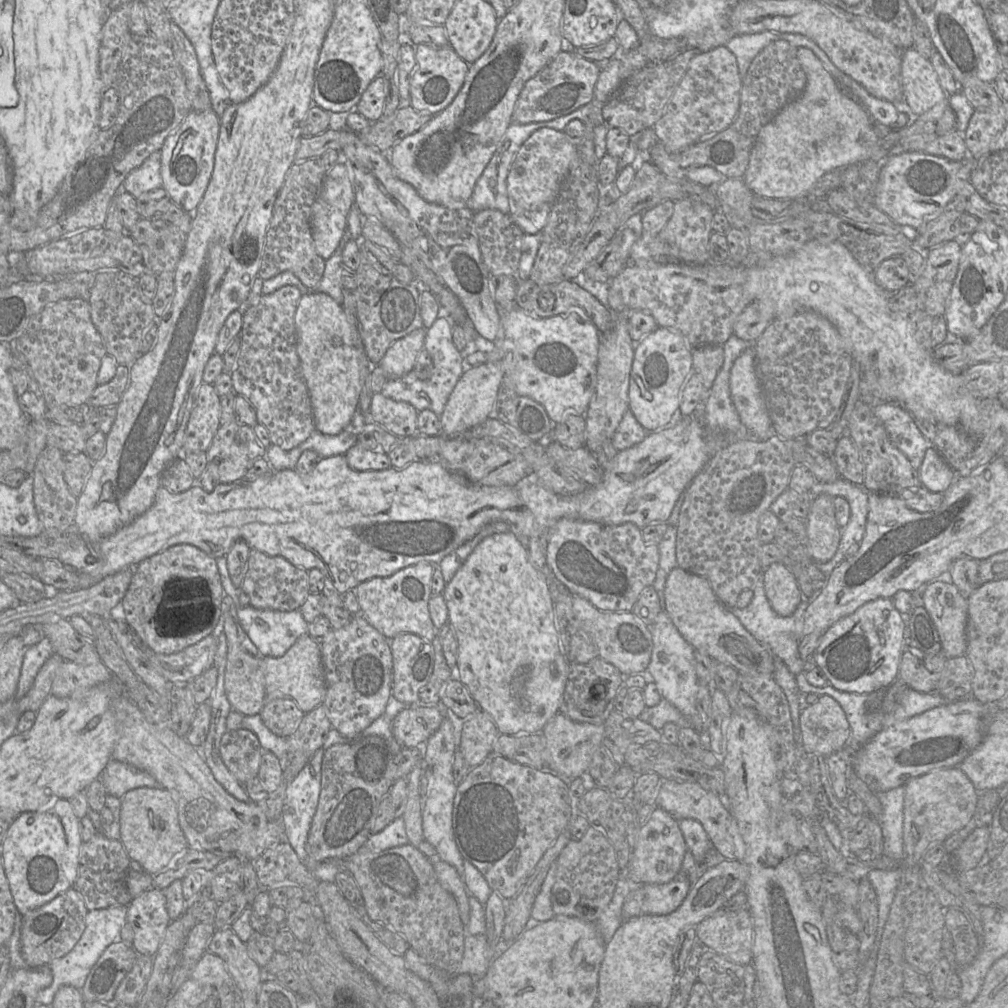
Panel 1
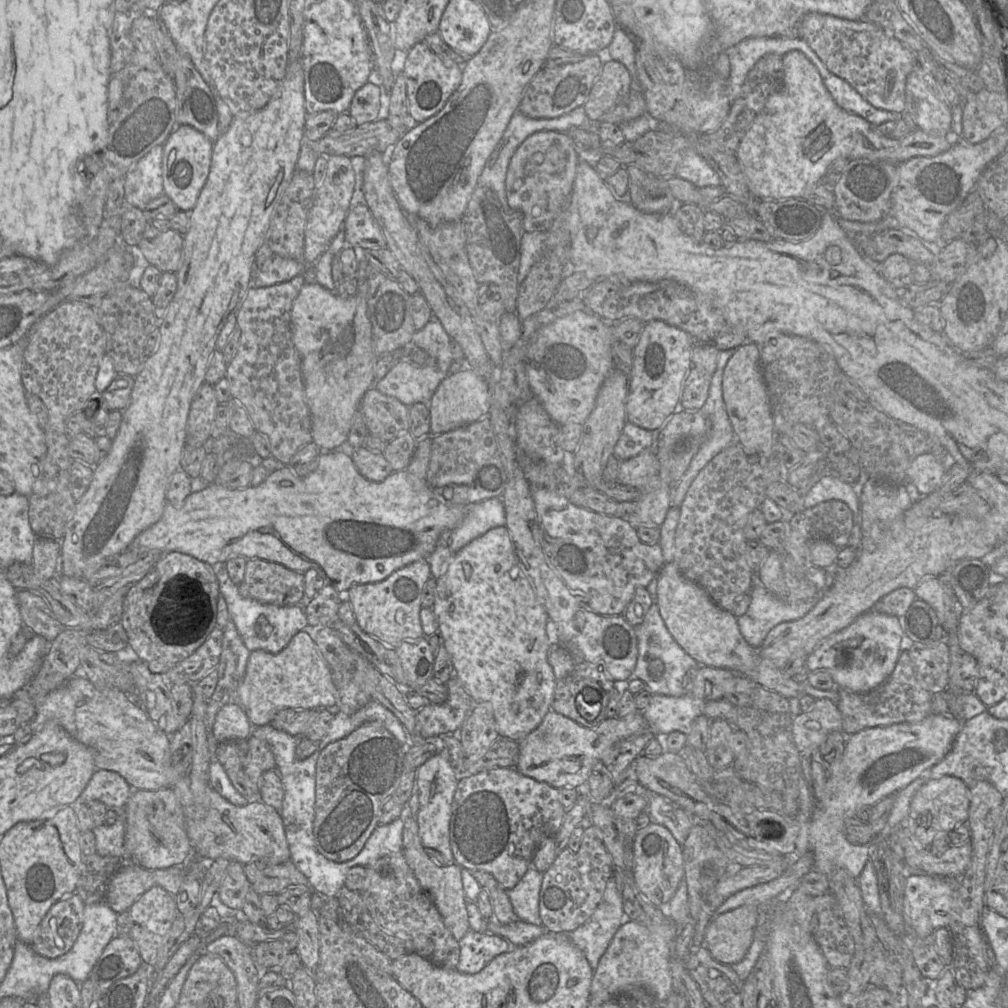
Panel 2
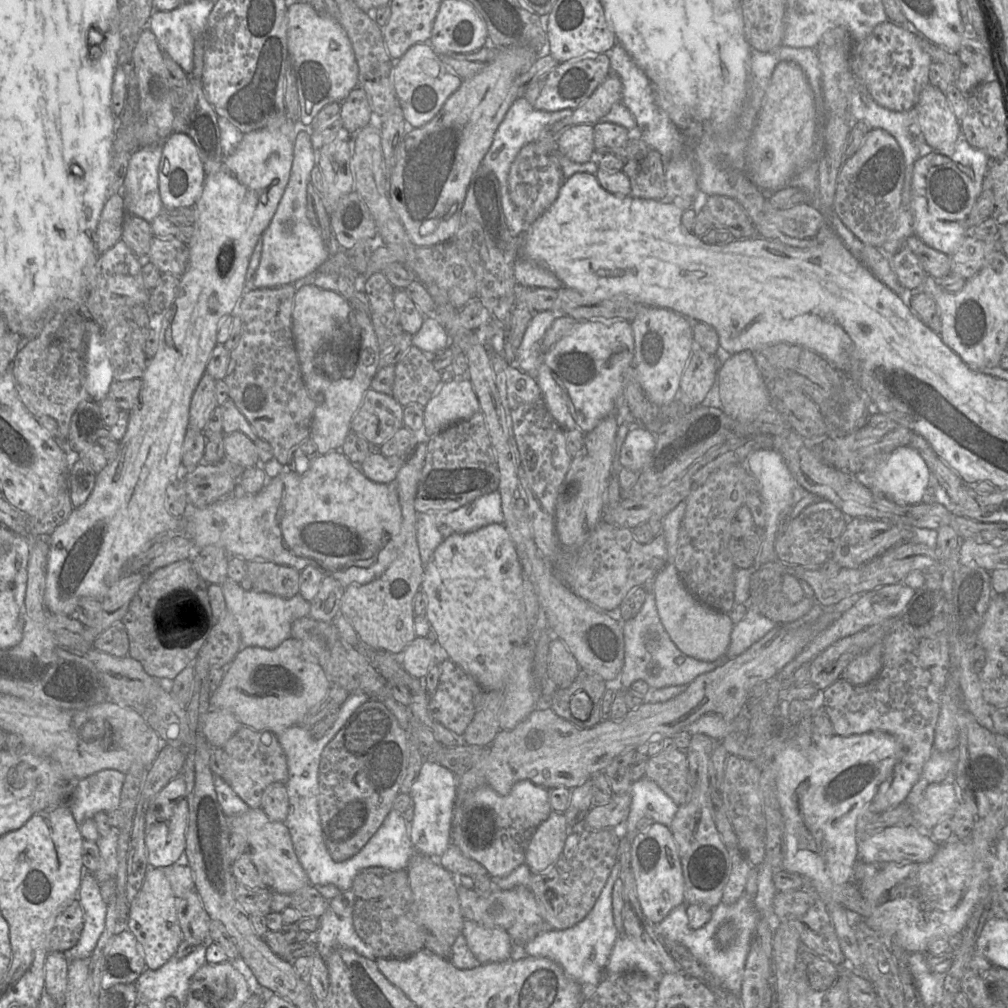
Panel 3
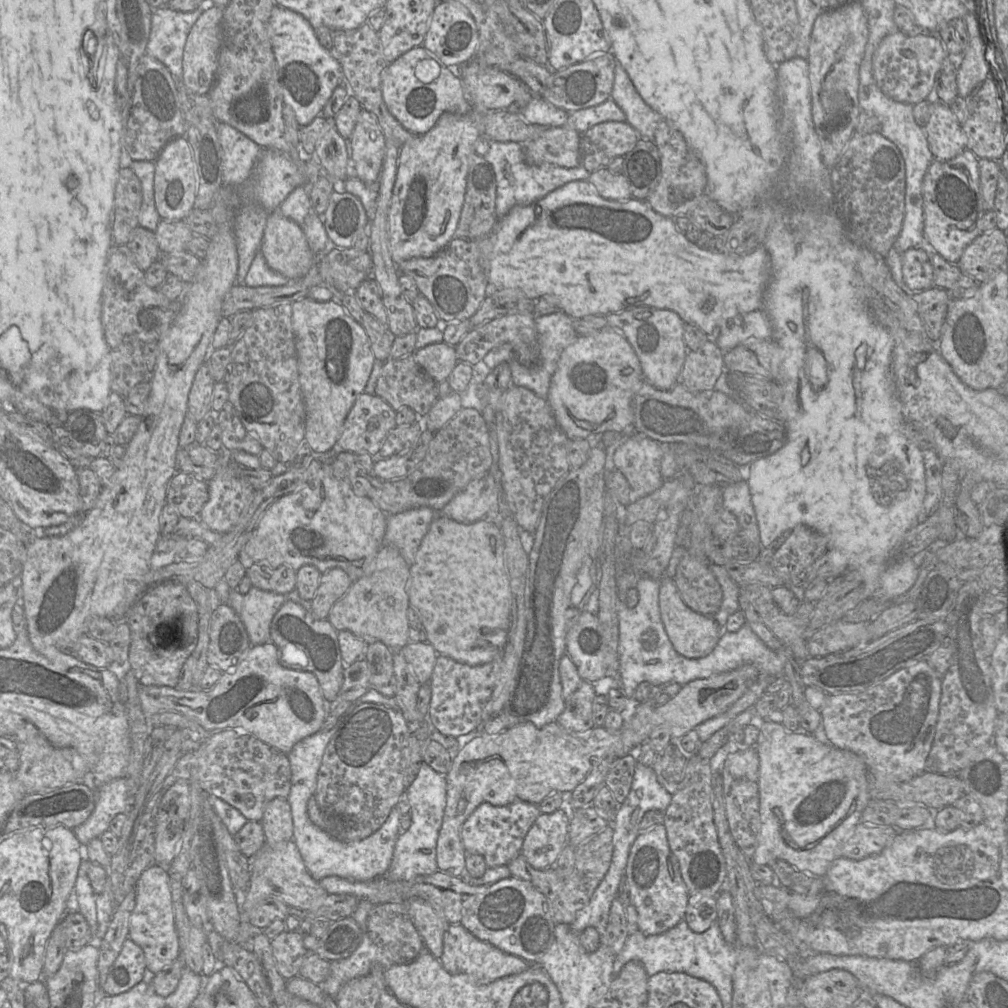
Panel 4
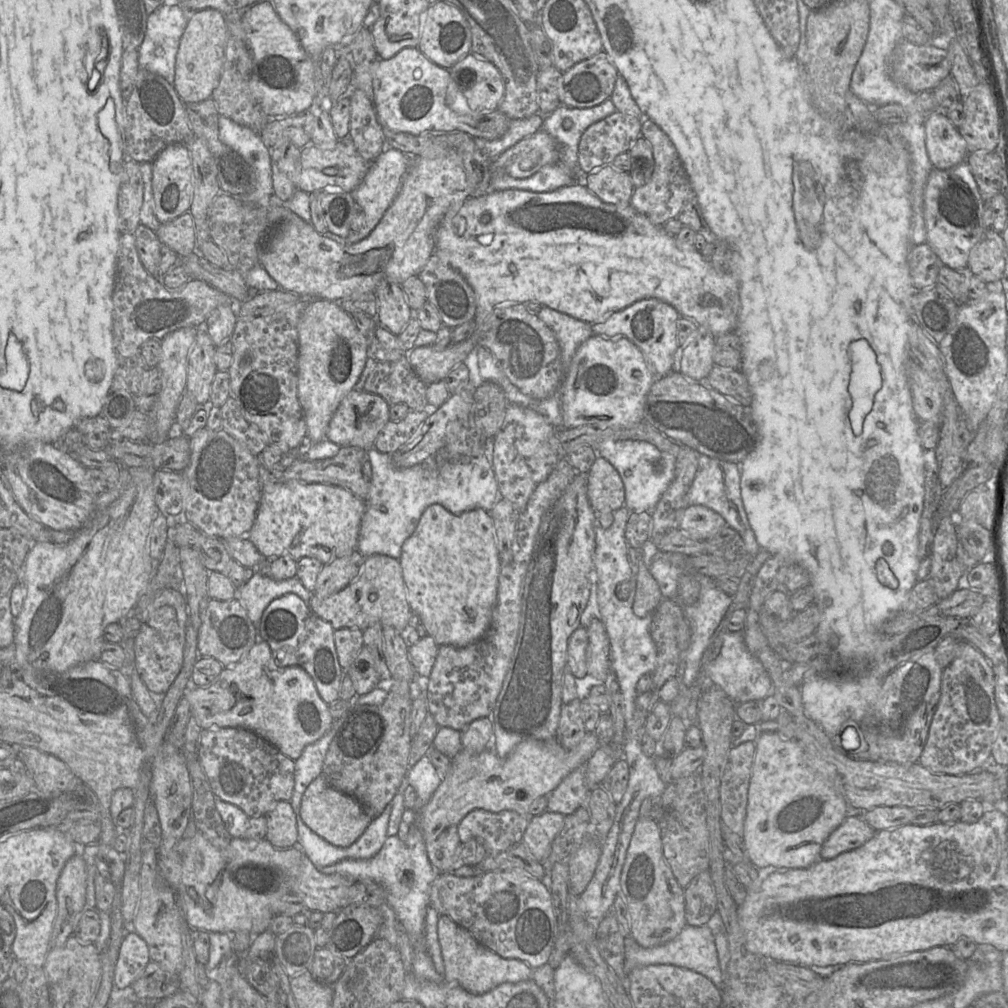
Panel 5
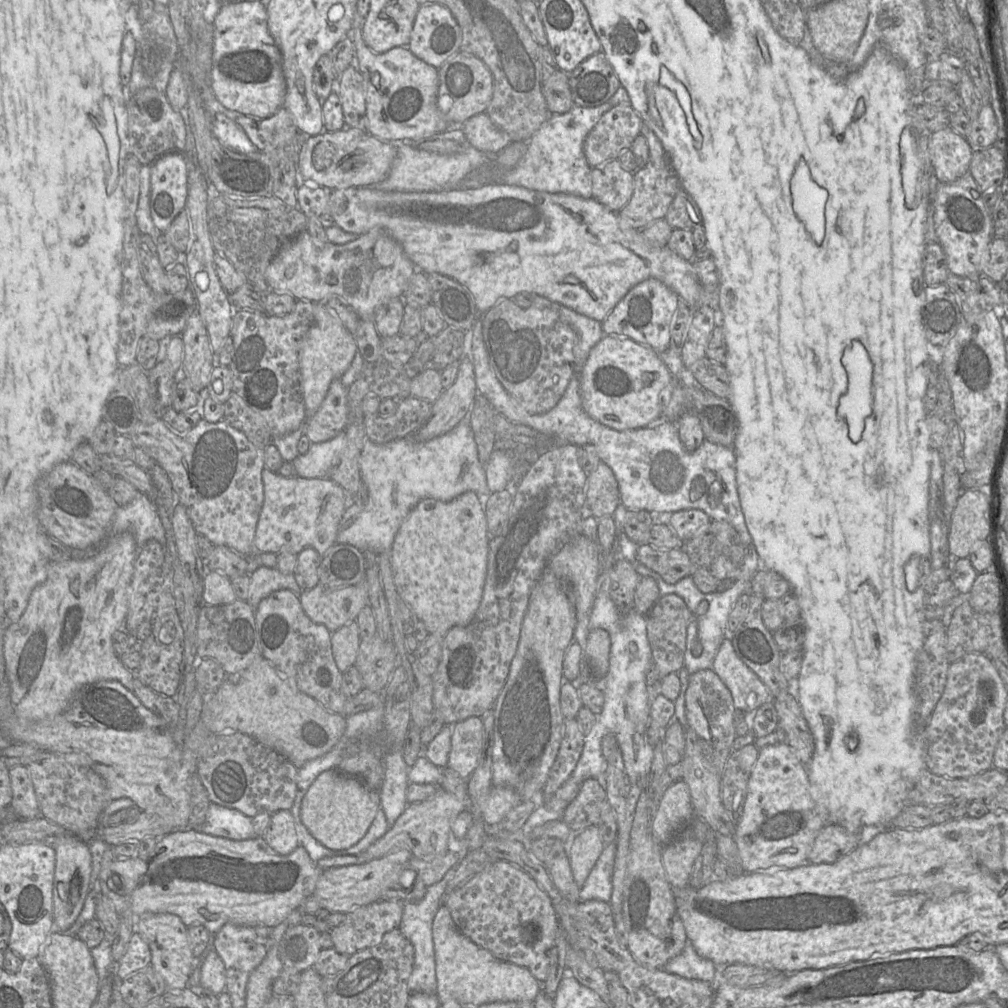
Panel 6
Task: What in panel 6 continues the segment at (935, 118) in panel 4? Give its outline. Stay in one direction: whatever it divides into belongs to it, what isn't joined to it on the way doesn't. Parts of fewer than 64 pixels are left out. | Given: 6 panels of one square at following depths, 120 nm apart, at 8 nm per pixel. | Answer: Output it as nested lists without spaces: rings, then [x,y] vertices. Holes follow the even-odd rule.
[[[949,125],[929,135],[928,149],[939,183],[953,182],[969,172],[973,150]]]

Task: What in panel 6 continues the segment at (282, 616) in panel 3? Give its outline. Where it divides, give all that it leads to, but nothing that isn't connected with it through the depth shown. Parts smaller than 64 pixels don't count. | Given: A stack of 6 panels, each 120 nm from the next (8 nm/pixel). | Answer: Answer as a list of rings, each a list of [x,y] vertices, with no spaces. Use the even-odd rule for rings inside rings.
[[[260,566],[250,575],[248,597],[245,601],[255,611],[261,600],[278,590],[290,590],[298,597],[303,591],[293,574],[284,574],[276,568]]]

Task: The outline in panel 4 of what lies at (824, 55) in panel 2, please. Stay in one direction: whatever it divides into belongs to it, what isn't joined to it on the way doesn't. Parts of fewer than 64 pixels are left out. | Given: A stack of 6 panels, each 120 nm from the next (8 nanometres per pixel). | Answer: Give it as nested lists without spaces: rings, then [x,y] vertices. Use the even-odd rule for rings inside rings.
[[[901,31],[887,35],[873,55],[873,75],[878,87],[889,98],[914,105],[931,99],[936,75],[948,55],[937,34],[919,32],[908,35]]]

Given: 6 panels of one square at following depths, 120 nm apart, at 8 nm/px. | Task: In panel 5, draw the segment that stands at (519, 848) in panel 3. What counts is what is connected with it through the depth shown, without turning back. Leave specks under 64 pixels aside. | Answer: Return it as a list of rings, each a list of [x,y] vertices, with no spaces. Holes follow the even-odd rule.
[[[475,809],[459,823],[458,834],[461,843],[479,838],[487,855],[498,854],[522,842],[530,817],[512,810],[490,812]]]

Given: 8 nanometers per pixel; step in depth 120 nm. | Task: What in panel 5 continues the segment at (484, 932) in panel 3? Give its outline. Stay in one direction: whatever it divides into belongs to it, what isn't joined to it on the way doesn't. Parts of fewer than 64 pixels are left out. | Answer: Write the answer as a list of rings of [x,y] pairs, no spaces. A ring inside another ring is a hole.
[[[439,916],[437,934],[444,962],[443,977],[447,983],[457,984],[469,993],[482,995],[503,983],[518,983],[532,979],[533,969],[526,962],[498,956],[448,916]]]

